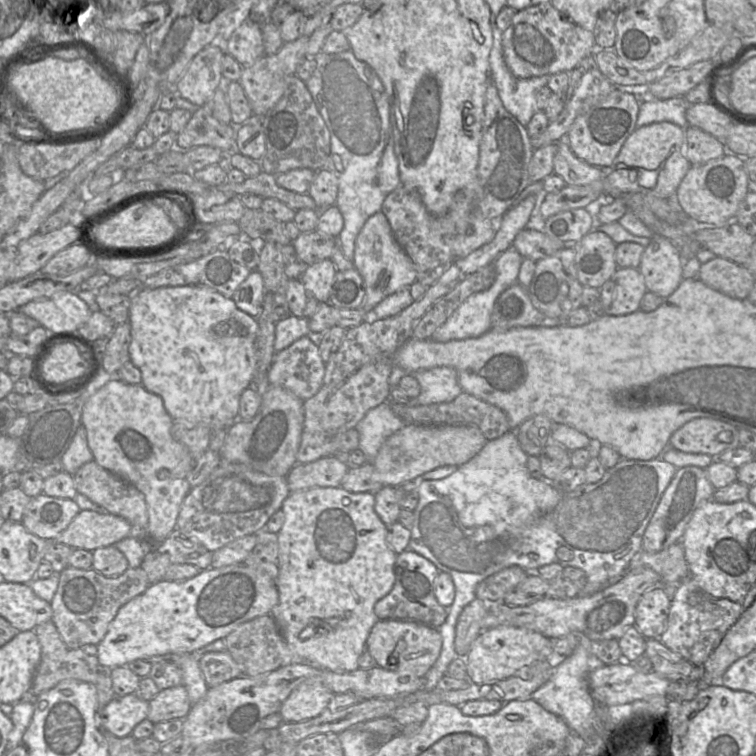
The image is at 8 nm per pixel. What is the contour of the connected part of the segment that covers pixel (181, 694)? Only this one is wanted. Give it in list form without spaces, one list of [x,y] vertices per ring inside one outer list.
[[[183,685],[160,690],[149,701],[147,719],[153,724],[172,719],[184,719],[192,703]]]

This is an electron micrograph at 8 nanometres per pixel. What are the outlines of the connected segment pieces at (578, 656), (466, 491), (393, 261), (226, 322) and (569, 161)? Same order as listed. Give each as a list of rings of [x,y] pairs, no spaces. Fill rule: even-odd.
[[[579,635],[579,644],[574,652],[553,670],[549,680],[539,687],[531,698],[544,709],[560,717],[571,731],[578,733],[584,740],[595,733],[594,714],[596,701],[590,694],[589,673],[604,665],[592,652],[593,640]]]
[[[510,430],[497,439],[487,441],[485,446],[476,456],[474,456],[467,463],[458,467],[458,469],[448,477],[440,480],[422,481],[417,485],[418,504],[413,511],[414,522],[412,528],[410,529],[411,537],[408,549],[432,562],[440,572],[448,573],[452,577],[455,586],[455,598],[451,606],[448,608],[446,621],[438,628],[442,636],[442,649],[438,659],[425,676],[425,685],[423,687],[425,690],[431,691],[436,689],[439,680],[447,674],[448,666],[452,660],[457,657],[455,652],[455,636],[458,618],[464,607],[476,598],[477,586],[489,576],[511,566],[519,566],[528,573],[537,573],[539,568],[557,563],[563,568],[571,566],[585,571],[587,575],[587,583],[583,587],[581,595],[591,595],[600,591],[605,586],[609,586],[609,580],[612,578],[627,573],[631,559],[637,552],[642,550],[642,541],[645,529],[653,516],[664,491],[668,487],[678,469],[676,466],[660,457],[649,460],[622,458],[615,466],[606,469],[605,474],[598,482],[585,483],[570,492],[560,492],[552,487],[550,482],[531,477],[527,469],[527,459],[528,455],[522,450],[516,437],[516,432]]]
[[[381,211],[369,217],[357,235],[353,265],[364,281],[365,298],[360,308],[369,317],[378,303],[403,287],[410,287],[416,281],[418,274],[413,263],[396,241],[388,219]]]
[[[206,285],[138,289],[130,298],[130,361],[141,371],[142,386],[159,395],[175,422],[228,429],[236,422],[242,392],[251,385],[256,368],[255,338],[258,322],[227,298]]]
[[[560,140],[556,145],[553,172],[564,180],[566,186],[583,186],[601,182],[604,178],[603,169],[579,159],[566,140]]]

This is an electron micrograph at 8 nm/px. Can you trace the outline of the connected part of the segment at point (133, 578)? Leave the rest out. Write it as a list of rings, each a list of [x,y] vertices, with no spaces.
[[[67,566],[59,573],[59,577],[58,588],[51,601],[51,620],[71,649],[79,649],[88,644],[98,645],[119,609],[150,585],[147,574],[141,567],[128,567],[118,577],[106,577],[93,568],[78,569]]]

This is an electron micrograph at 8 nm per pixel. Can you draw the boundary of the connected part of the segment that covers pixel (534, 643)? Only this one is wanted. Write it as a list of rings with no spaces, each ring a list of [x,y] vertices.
[[[501,625],[483,630],[472,643],[465,656],[467,678],[471,683],[496,682],[513,676],[523,667],[545,659],[550,652],[551,639],[521,627]]]

